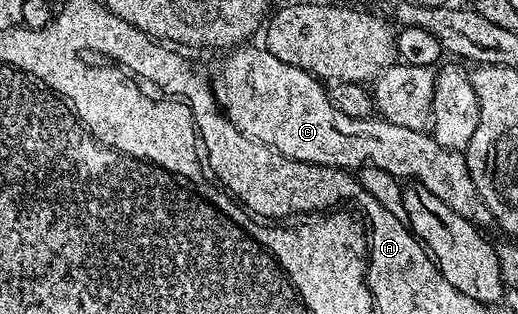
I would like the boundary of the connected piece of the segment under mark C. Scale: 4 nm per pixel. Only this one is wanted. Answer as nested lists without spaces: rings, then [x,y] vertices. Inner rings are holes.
[[[236,46],[230,49],[224,55],[227,57],[224,58],[215,80],[213,76],[215,99],[219,101],[223,115],[229,123],[237,126],[237,130],[241,130],[241,134],[297,162],[316,164],[322,168],[358,170],[369,167],[385,170],[404,181],[425,186],[431,194],[437,194],[437,198],[441,198],[441,202],[445,202],[449,210],[457,210],[461,218],[473,225],[484,226],[483,224],[492,223],[489,206],[485,206],[477,190],[477,182],[473,182],[473,174],[469,174],[467,157],[462,151],[441,146],[434,136],[426,131],[409,130],[382,118],[351,118],[337,110],[330,100],[324,81],[318,76],[311,76],[289,62],[281,62],[281,58],[273,58],[273,54],[269,54],[266,47],[247,47],[251,46]]]

